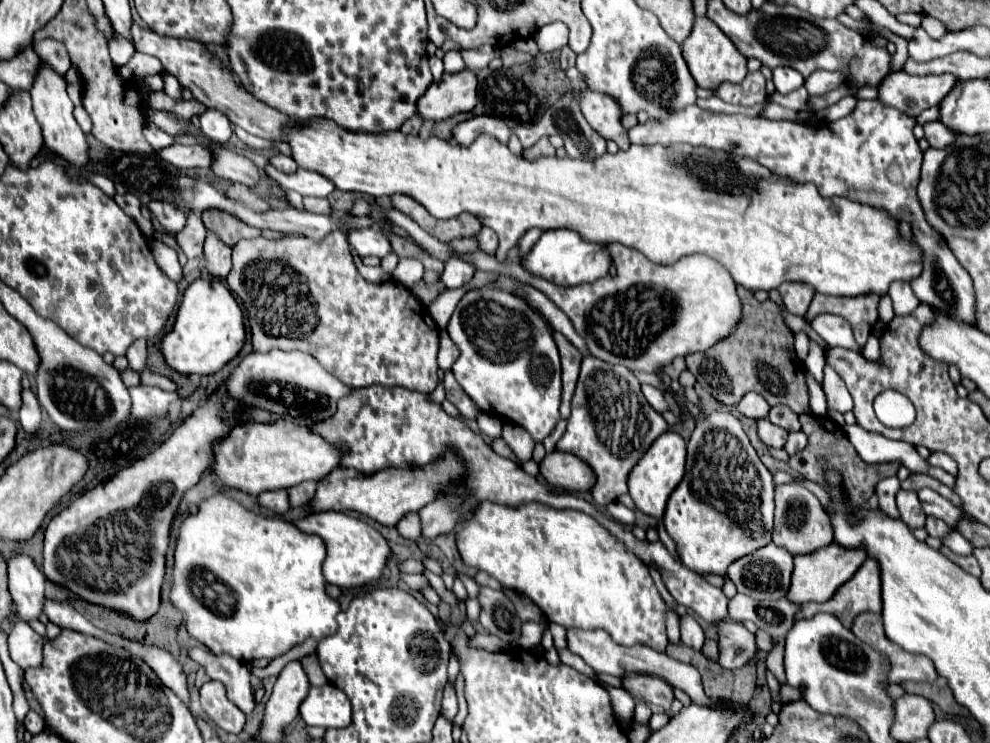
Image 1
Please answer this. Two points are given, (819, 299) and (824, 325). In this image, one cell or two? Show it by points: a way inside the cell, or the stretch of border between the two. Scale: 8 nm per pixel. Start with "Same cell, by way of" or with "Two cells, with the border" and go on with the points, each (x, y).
Two cells, with the border (811, 324), (821, 314), (840, 315), (840, 317), (844, 317), (844, 319), (850, 322), (856, 341), (862, 346)

